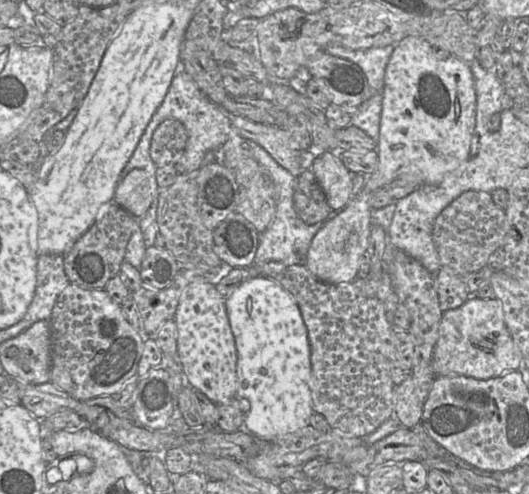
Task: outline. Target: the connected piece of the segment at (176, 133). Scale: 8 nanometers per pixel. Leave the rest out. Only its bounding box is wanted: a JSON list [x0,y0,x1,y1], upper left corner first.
[150,118,188,167]

